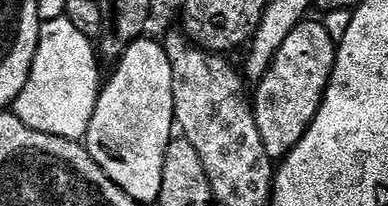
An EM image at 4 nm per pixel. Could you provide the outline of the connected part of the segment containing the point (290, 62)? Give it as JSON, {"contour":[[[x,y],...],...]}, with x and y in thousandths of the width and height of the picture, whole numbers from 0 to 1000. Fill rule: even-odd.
{"contour":[[[789,87],[758,146],[747,146],[747,170],[737,180],[737,204],[727,204],[727,243],[698,311],[696,340],[678,383],[662,403],[662,447],[655,447],[652,544],[665,607],[665,641],[675,655],[678,704],[686,738],[706,786],[732,772],[753,738],[758,709],[786,660],[789,631],[804,602],[817,553],[817,534],[835,485],[835,447],[856,383],[858,320],[866,311],[869,199],[856,189],[845,160],[843,112],[825,117],[807,87]]]}

